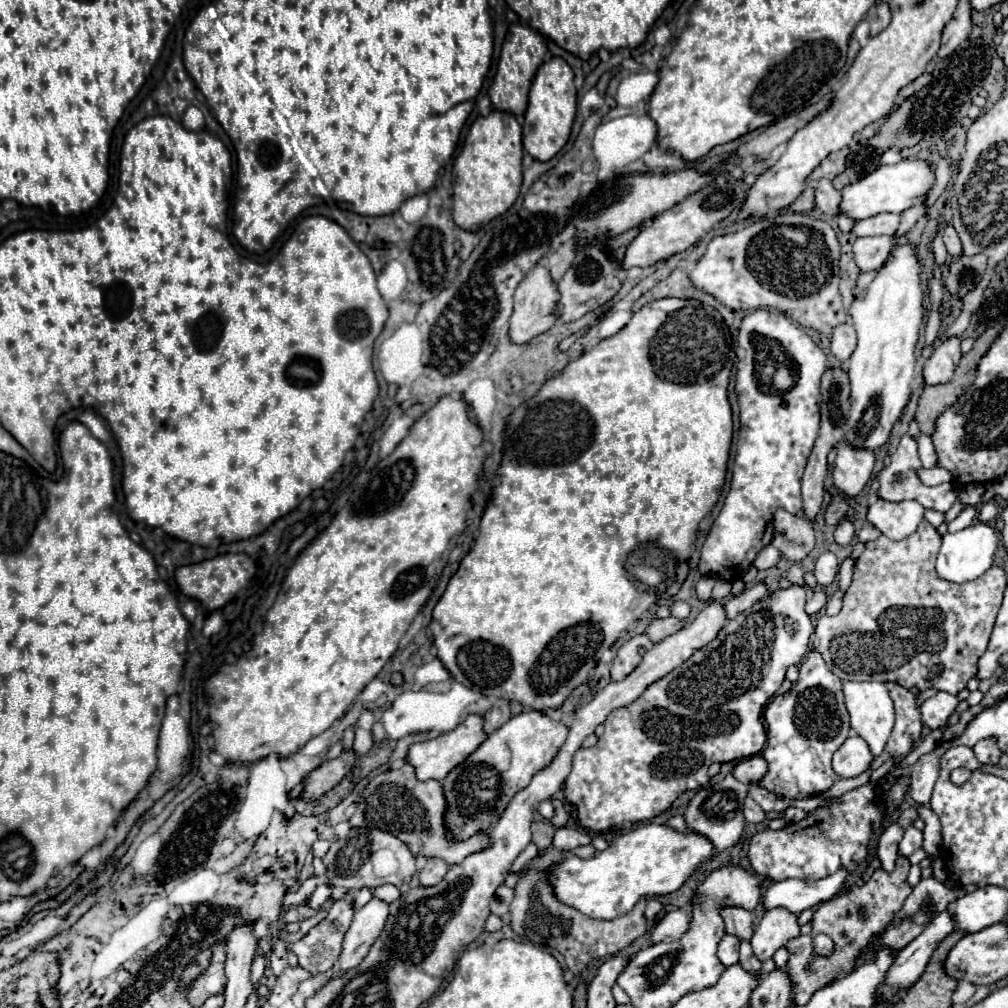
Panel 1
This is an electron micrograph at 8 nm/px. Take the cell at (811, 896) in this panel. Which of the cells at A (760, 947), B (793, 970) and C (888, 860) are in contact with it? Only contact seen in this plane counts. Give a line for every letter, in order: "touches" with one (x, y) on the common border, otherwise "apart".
A: touches (783, 907)
B: touches (828, 899)
C: apart

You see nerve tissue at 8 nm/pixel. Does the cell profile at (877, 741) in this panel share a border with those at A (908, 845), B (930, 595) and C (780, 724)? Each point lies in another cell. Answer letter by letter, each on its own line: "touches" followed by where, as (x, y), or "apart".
A: apart
B: touches (866, 680)
C: touches (846, 707)

